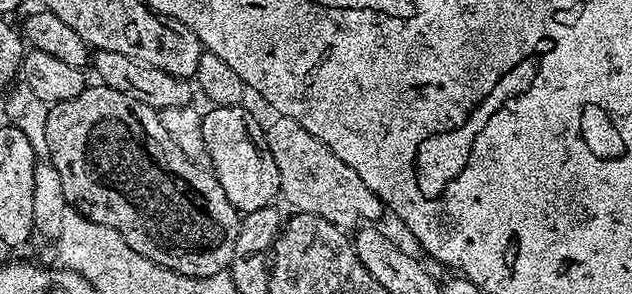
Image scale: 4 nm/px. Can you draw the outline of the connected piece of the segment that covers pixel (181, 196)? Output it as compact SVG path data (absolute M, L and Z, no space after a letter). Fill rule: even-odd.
M95 82L77 94L77 98L48 107L45 142L49 142L49 154L46 159L61 176L68 205L85 218L117 230L137 254L173 270L178 276L205 278L228 271L233 246L237 246L241 214L233 202L229 202L225 190L221 190L221 182L213 182L213 178L209 180L209 198L205 200L193 182L171 170L167 164L167 152L159 146L161 140L145 128L141 118L135 110L129 110L129 106L133 106L129 94L121 94L121 90Z

